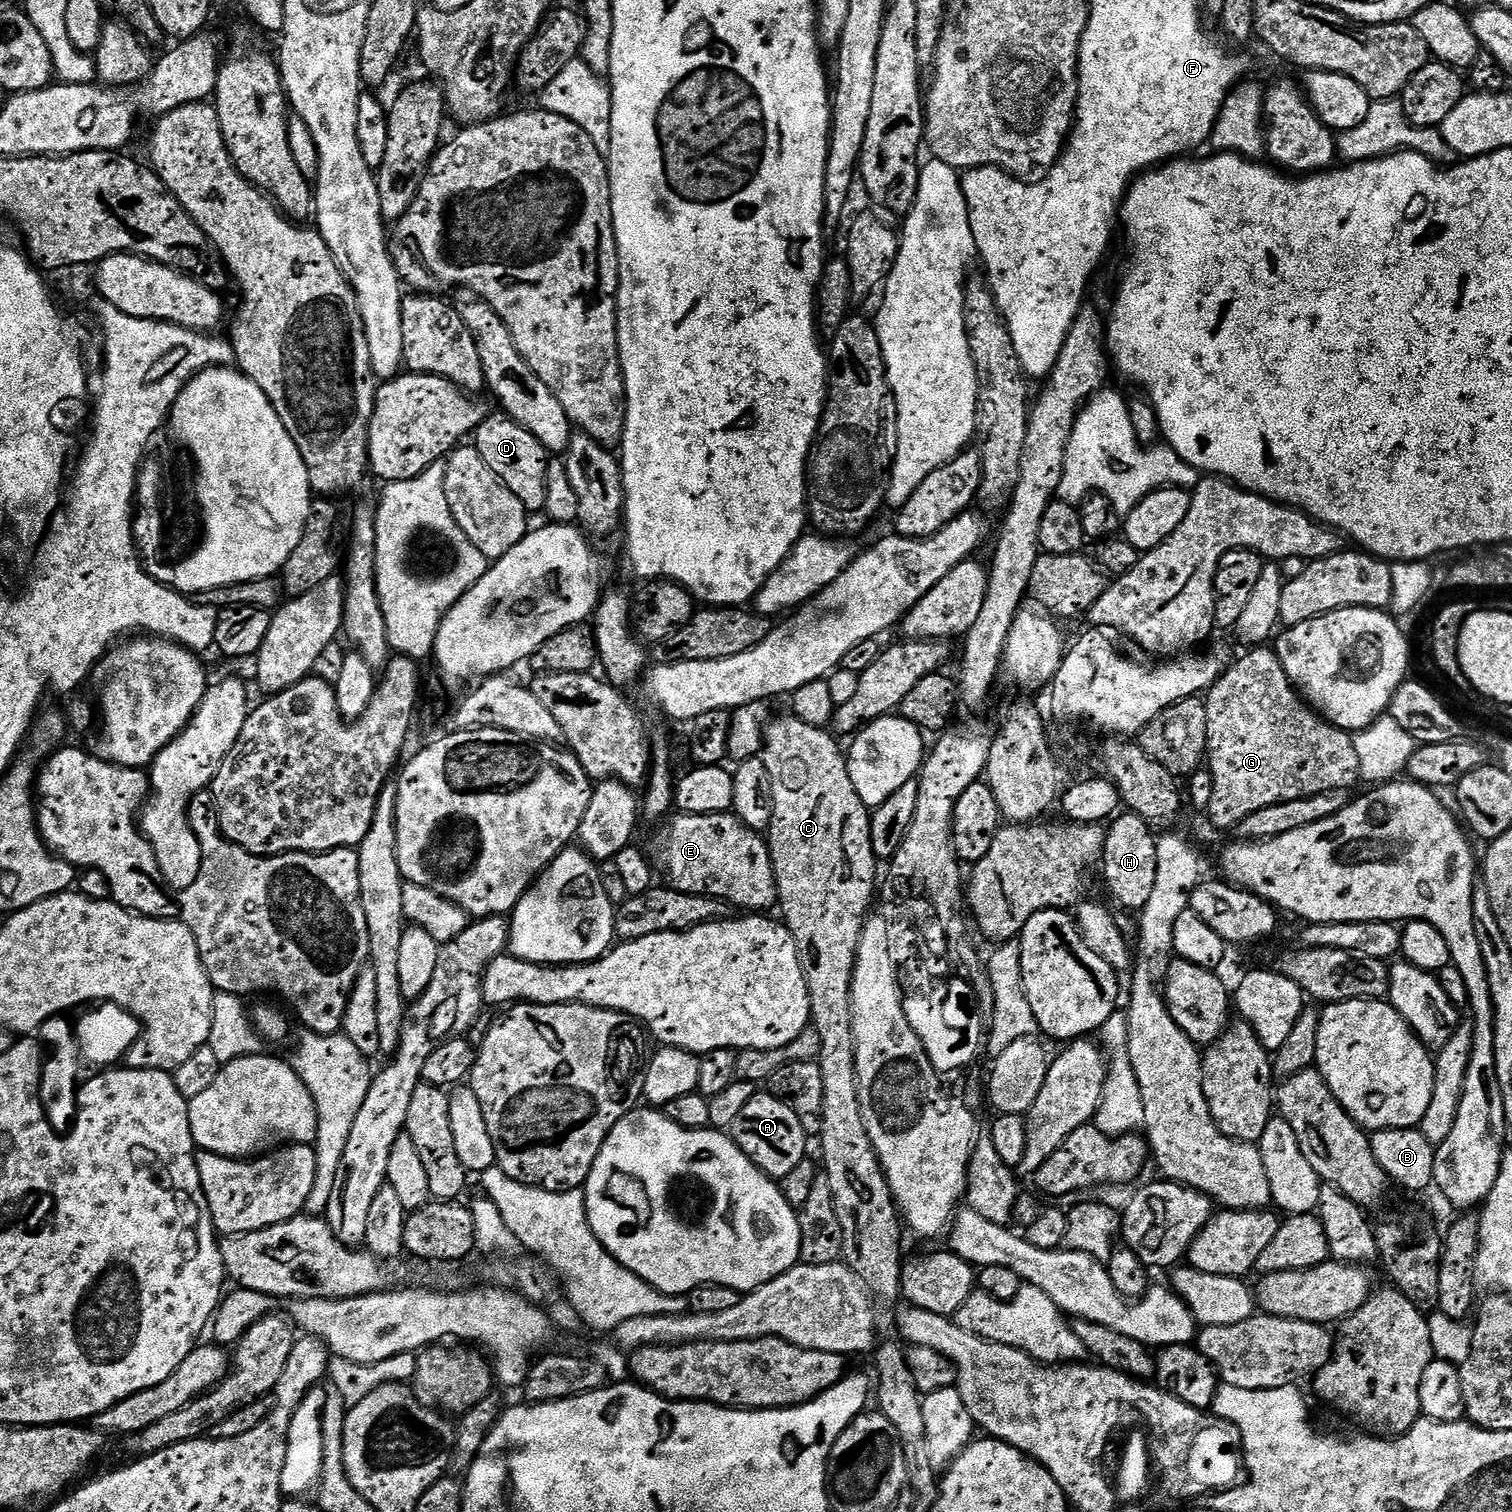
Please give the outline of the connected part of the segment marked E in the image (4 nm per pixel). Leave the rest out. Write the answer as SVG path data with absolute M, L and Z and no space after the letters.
M676 814L664 826L656 840L654 860L664 867L671 887L686 894L724 900L736 910L768 910L764 908L777 903L776 875L768 841L746 827L735 814Z

